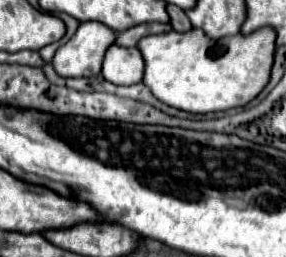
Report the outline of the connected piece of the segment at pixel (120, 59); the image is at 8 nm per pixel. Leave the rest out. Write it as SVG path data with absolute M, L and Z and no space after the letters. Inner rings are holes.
M108 47L104 55L102 75L114 85L134 85L142 81L144 61L138 47Z

